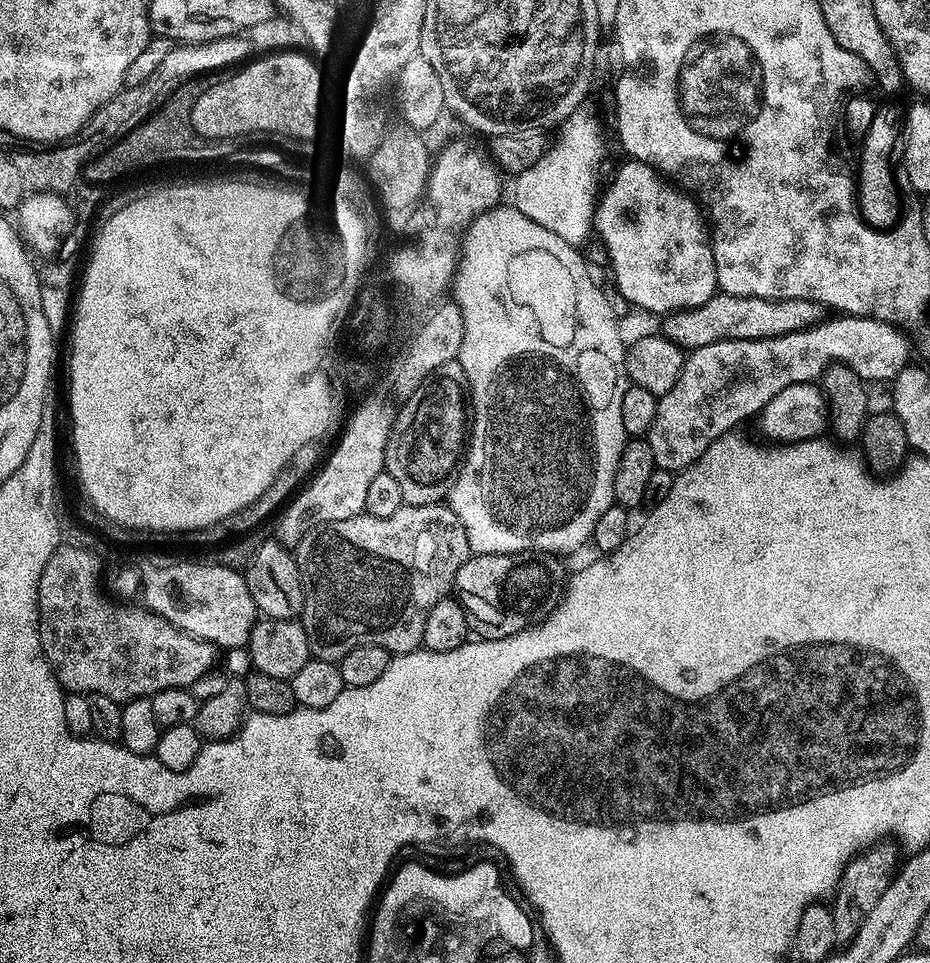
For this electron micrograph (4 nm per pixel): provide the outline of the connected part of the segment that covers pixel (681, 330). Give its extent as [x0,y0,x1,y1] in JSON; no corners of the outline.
[662,294,821,350]

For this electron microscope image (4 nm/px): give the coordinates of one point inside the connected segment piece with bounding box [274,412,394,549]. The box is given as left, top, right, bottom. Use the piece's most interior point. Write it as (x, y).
(338, 491)

